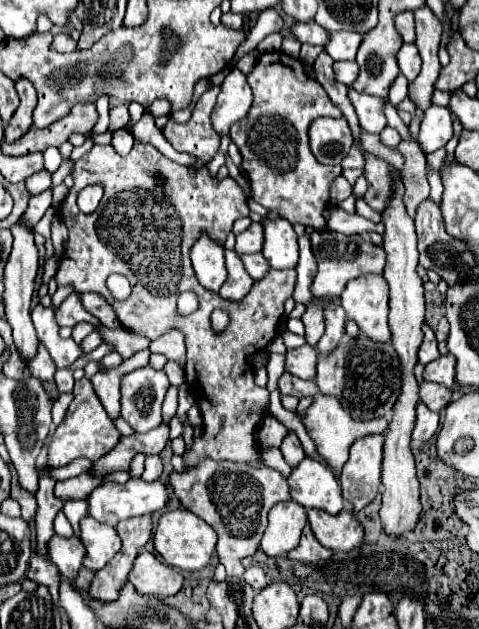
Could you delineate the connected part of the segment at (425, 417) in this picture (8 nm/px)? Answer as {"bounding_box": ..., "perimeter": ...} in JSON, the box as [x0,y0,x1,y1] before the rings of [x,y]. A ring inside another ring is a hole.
{"bounding_box":[412,401,438,445],"perimeter":[[[422,401],[416,407],[416,427],[412,431],[412,441],[416,445],[428,441],[438,431],[438,413],[430,411]]]}

